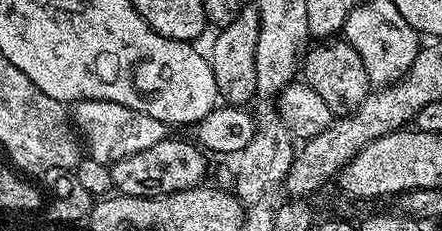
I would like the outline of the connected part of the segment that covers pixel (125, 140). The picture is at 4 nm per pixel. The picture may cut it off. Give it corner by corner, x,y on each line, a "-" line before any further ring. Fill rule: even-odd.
109,100
74,101
68,110
73,128
83,139
89,156
96,162
107,165
167,140
170,131
169,126
161,120
154,119
144,112
134,111
133,108
124,107
120,103
110,103

